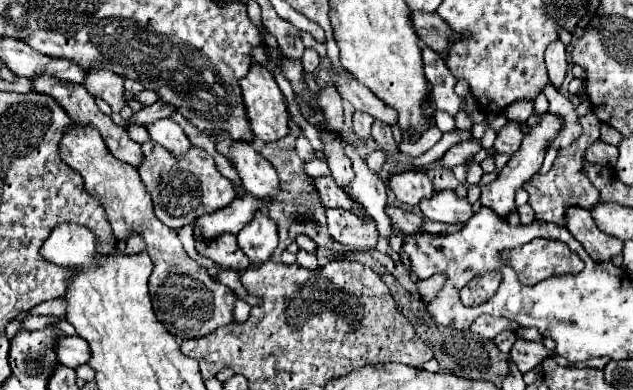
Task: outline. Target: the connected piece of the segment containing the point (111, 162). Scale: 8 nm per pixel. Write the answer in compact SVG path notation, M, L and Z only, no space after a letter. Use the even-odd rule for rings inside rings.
M72 122L60 142L60 158L84 178L84 188L102 204L108 222L119 241L126 242L130 232L136 230L146 242L146 252L152 258L154 270L150 276L150 298L156 318L176 338L200 338L218 326L232 324L236 294L210 278L206 268L198 266L182 248L176 230L162 224L152 208L152 198L140 182L138 168L120 162L108 154L108 146L94 126L76 126Z

